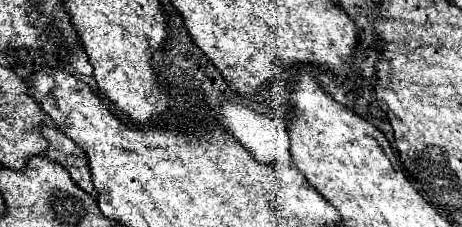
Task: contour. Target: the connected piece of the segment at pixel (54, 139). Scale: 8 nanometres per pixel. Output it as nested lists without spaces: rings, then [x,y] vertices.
[[[40,126],[40,132],[44,134],[44,138],[48,140],[48,148],[44,150],[44,154],[58,162],[60,166],[64,166],[70,174],[70,178],[90,196],[96,196],[96,190],[92,186],[90,180],[90,170],[88,170],[88,160],[84,158],[84,152],[78,150],[78,146],[66,138],[60,130],[56,130],[56,126]]]

